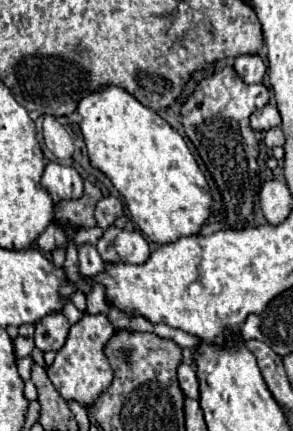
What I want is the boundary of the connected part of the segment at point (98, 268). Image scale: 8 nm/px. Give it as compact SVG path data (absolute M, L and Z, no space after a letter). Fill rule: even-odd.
M88 242L78 246L78 258L80 258L80 274L82 276L94 276L94 274L102 272L102 268L104 268L104 262L102 262L100 254Z

